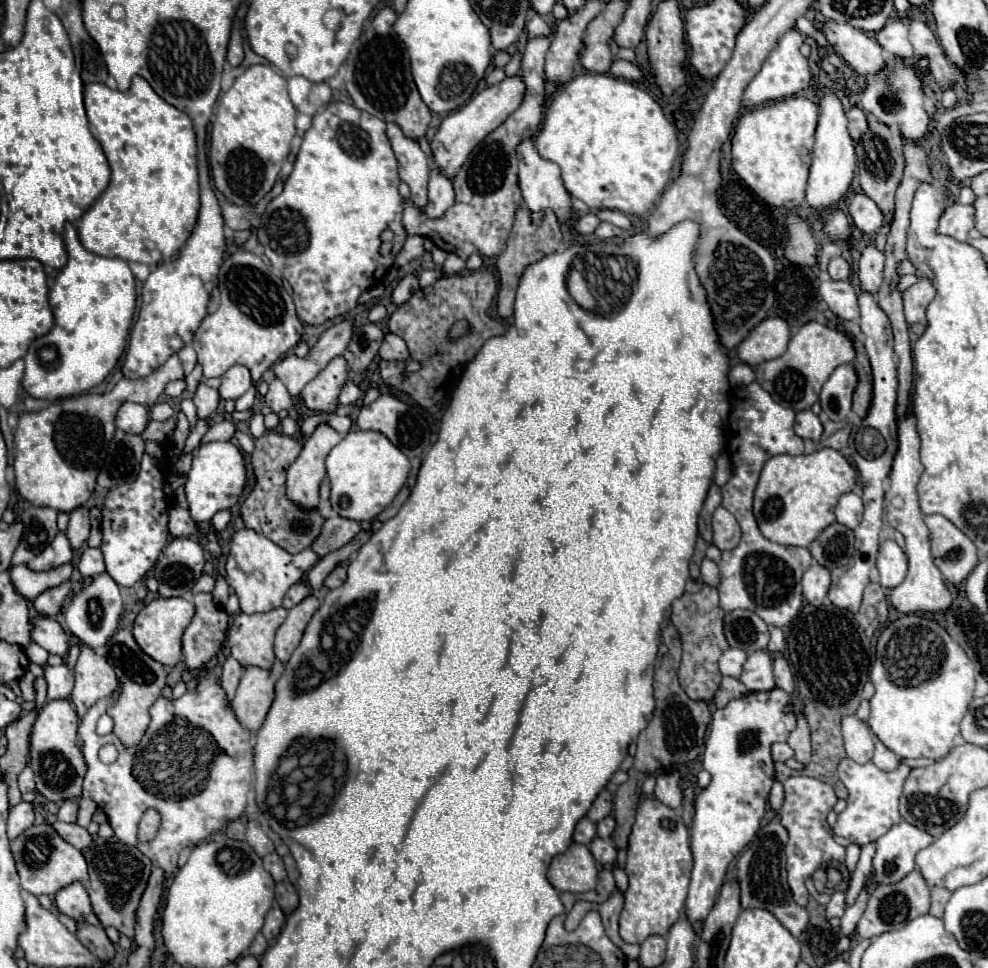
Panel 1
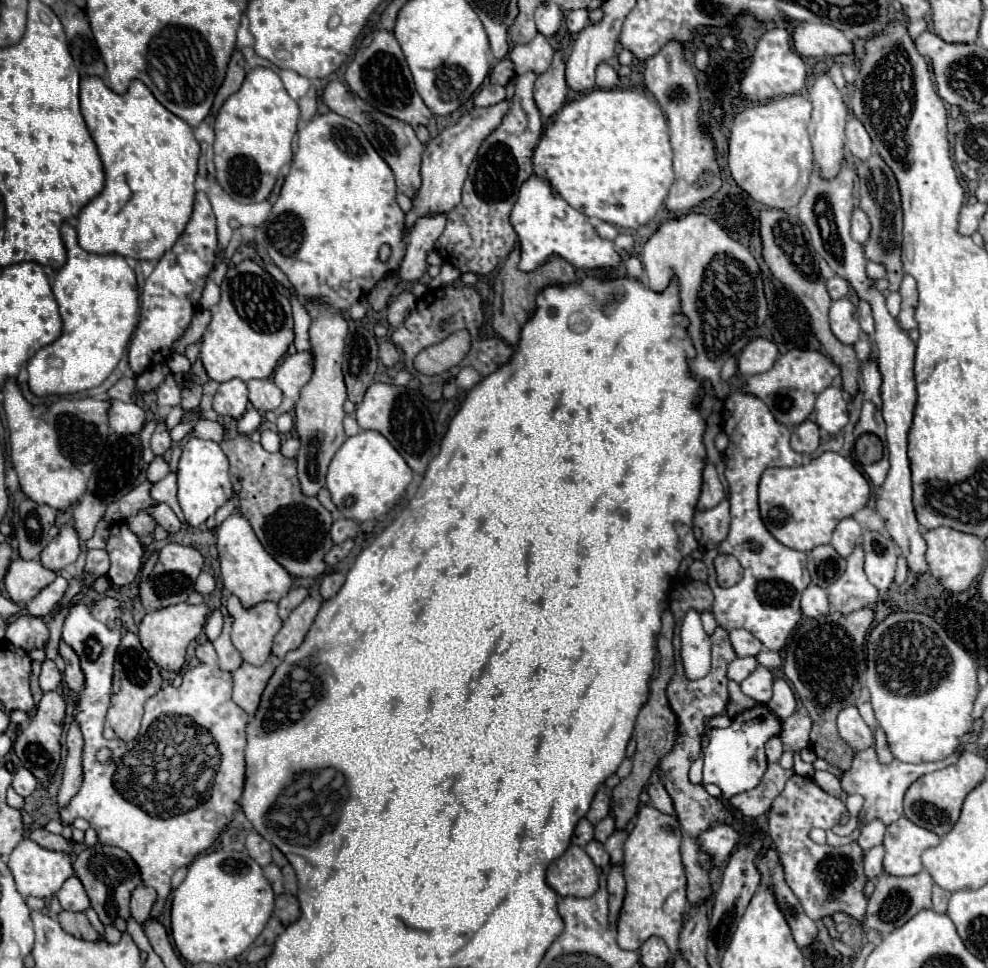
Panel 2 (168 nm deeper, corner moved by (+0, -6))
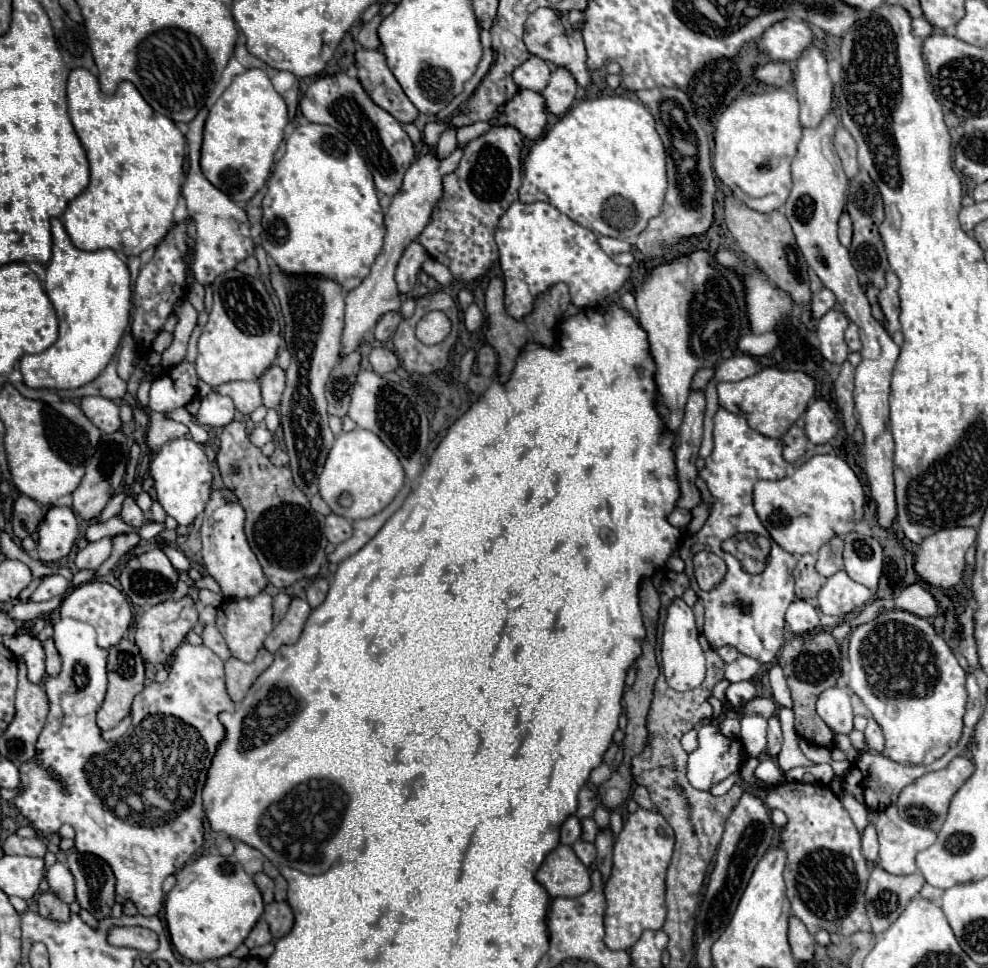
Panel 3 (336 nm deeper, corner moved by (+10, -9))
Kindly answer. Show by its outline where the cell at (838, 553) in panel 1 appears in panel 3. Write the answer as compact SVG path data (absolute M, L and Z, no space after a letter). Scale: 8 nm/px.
M803 554L797 560L797 566L793 570L795 574L795 596L803 600L815 600L819 588L823 586L823 576L815 570L817 558L813 554Z

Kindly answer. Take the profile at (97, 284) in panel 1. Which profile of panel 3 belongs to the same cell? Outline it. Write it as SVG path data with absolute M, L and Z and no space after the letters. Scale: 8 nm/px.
M53 218L51 220L51 236L53 236L53 258L47 264L47 278L45 278L45 292L55 306L59 318L59 338L53 346L39 354L27 354L21 358L21 374L23 382L29 388L81 388L93 382L103 368L113 358L121 336L129 326L129 312L131 312L131 280L125 262L113 250L95 250L83 252L77 250L63 224Z

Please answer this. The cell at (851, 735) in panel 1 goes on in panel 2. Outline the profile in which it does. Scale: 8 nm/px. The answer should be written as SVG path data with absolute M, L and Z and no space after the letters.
M849 705L849 707L843 707L839 711L837 727L839 727L839 735L855 751L863 751L863 749L869 749L873 745L873 731L865 725L863 717L857 711L857 705Z

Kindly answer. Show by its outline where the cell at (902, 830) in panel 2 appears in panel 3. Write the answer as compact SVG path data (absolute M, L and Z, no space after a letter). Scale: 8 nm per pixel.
M889 806L875 820L879 836L879 860L877 864L889 874L913 874L917 870L917 852L929 848L935 842L935 832L909 824L899 818L897 808Z

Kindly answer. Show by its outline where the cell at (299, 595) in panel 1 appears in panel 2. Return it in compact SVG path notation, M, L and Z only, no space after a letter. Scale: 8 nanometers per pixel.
M295 587L295 589L291 589L291 591L279 601L279 617L285 621L285 619L289 617L289 613L291 613L307 595L309 595L309 593L307 593L305 587Z

